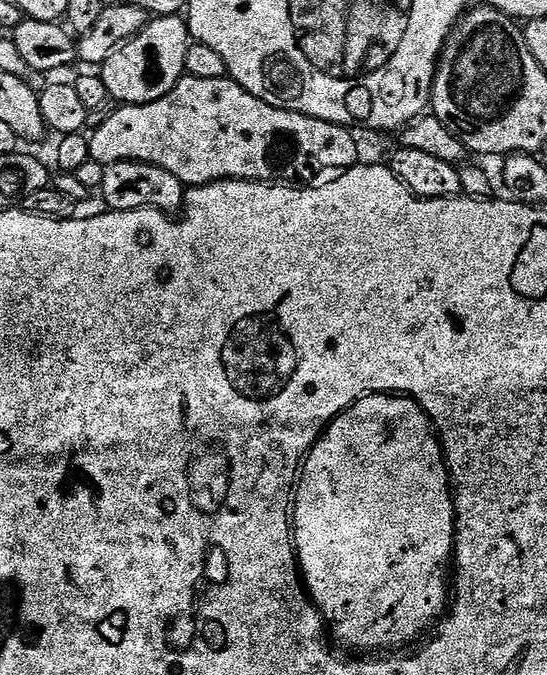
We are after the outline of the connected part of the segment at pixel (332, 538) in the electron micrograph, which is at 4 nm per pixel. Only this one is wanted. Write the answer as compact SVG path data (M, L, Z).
M374 392L370 396L364 396L358 402L354 402L350 407L341 414L336 416L329 422L328 427L325 428L322 435L316 440L315 446L309 450L308 455L304 457L302 471L298 476L298 483L294 489L294 507L290 512L290 519L294 529L294 543L296 546L296 563L300 569L302 583L309 596L312 597L312 603L316 605L321 616L324 617L324 623L327 631L330 633L331 639L335 641L339 647L353 648L353 653L356 654L384 654L389 650L400 650L403 644L412 644L419 638L423 632L431 633L435 629L438 621L445 615L446 609L450 604L450 565L454 560L454 553L456 550L456 502L454 499L454 488L450 483L450 473L448 465L444 459L444 448L440 445L440 438L436 430L436 425L430 417L424 412L424 407L416 400L412 399L407 394L389 394L387 392Z

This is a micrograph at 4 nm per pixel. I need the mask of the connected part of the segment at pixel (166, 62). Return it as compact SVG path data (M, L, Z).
M183 15L161 16L149 19L147 26L143 28L133 40L112 49L110 58L99 69L98 75L106 82L106 90L113 101L121 105L149 104L174 90L174 86L185 75L184 63L186 62L186 50L190 43L188 25Z

